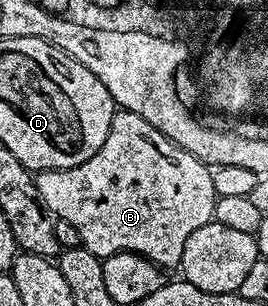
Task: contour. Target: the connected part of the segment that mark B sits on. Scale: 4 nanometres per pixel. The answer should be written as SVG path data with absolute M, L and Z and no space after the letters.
M122 109L116 110L105 143L97 149L97 153L93 153L93 157L89 157L89 161L81 161L81 165L73 169L38 172L34 181L39 202L44 208L54 218L69 221L77 229L82 246L102 260L118 251L132 251L150 259L160 268L178 268L189 235L215 217L217 196L213 189L211 167L201 162L194 150L161 133L145 121L145 117L137 117L137 113Z

